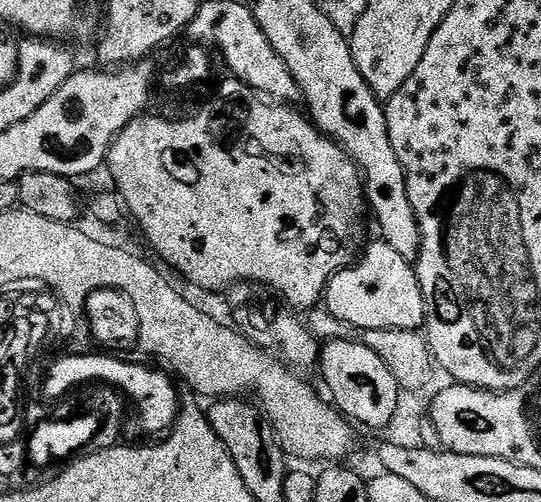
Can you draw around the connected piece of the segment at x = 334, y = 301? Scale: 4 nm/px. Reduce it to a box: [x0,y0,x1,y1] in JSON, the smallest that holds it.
[323,241,426,333]

